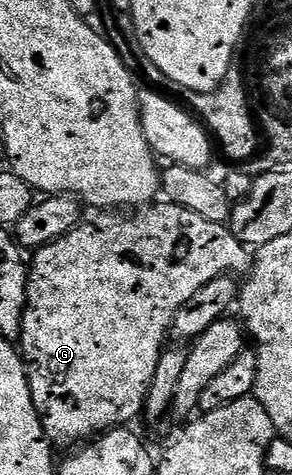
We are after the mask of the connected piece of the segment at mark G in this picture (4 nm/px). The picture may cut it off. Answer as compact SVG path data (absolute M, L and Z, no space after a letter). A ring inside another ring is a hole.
M162 203L143 206L129 214L110 214L107 215L110 216L107 220L102 220L99 224L83 223L73 228L68 235L61 236L51 244L37 249L33 253L34 261L32 259L29 261L26 278L26 310L22 315L20 352L27 363L26 377L30 379L32 402L36 406L47 436L59 449L60 447L73 449L83 442L93 441L103 432L129 425L131 423L129 420L134 420L137 416L141 417L146 407L146 395L152 386L152 378L156 374L156 366L167 347L166 336L168 340L168 333L173 329L176 314L184 306L184 302L188 302L188 298L192 298L200 289L208 286L208 282L227 274L239 274L238 272L242 271L245 273L251 267L251 253L247 246L230 232L227 225L208 222L208 218L200 218L200 214L179 204Z

